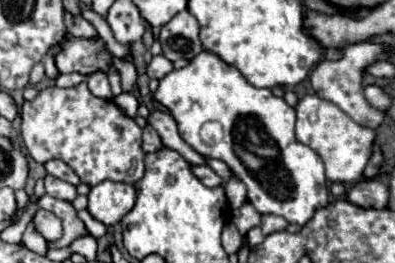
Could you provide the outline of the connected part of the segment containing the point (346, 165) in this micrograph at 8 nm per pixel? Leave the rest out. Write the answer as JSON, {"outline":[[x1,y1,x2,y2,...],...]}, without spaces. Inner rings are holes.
{"outline":[[306,95,296,105,296,139,314,149,326,167,326,177,338,183,356,183,364,177,364,169,372,157,374,131,356,125,338,105,318,95]]}

